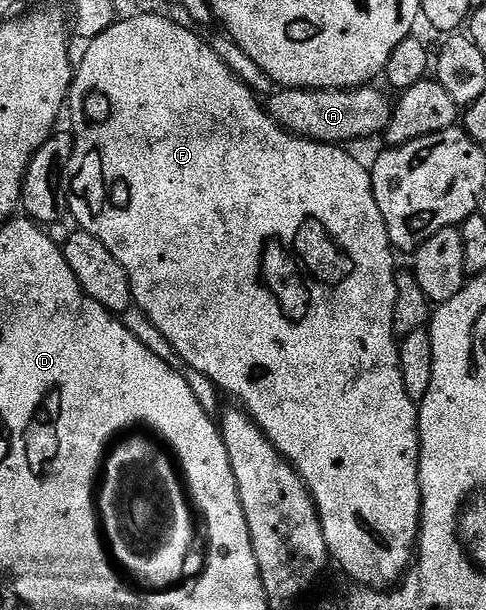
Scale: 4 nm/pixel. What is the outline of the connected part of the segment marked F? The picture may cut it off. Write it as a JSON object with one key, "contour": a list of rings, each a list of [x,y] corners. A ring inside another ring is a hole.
{"contour":[[[131,16],[128,20],[116,19],[114,24],[102,32],[96,40],[90,41],[83,52],[83,57],[78,57],[77,67],[73,72],[71,91],[69,93],[69,116],[71,112],[71,124],[75,137],[75,149],[71,155],[71,161],[67,167],[67,178],[65,187],[67,190],[67,206],[70,219],[75,219],[82,231],[93,234],[121,262],[125,274],[131,283],[131,298],[136,309],[147,316],[152,326],[160,331],[169,340],[176,356],[185,358],[188,369],[192,372],[205,374],[215,387],[219,389],[224,397],[232,396],[234,403],[242,411],[254,420],[257,427],[269,438],[269,442],[279,451],[279,455],[286,456],[293,465],[299,477],[306,484],[311,499],[315,501],[316,508],[319,509],[319,521],[325,534],[328,553],[333,554],[333,560],[343,567],[343,572],[347,576],[352,576],[356,580],[356,585],[366,586],[371,590],[387,590],[398,585],[402,581],[405,573],[413,563],[413,557],[417,552],[419,543],[419,519],[423,513],[423,495],[419,485],[419,409],[416,401],[409,398],[405,390],[405,382],[401,378],[399,369],[399,344],[393,330],[393,310],[397,302],[397,286],[395,278],[397,267],[395,268],[396,253],[391,247],[391,239],[385,226],[385,218],[381,218],[381,210],[377,210],[377,198],[373,194],[371,185],[371,173],[365,166],[355,162],[347,153],[346,147],[334,144],[319,144],[316,140],[303,140],[300,136],[293,135],[292,132],[285,131],[277,121],[271,117],[270,112],[261,103],[260,97],[229,66],[224,62],[206,39],[202,40],[194,27],[186,28],[183,24],[178,24],[175,20],[170,20],[167,16]]]}

